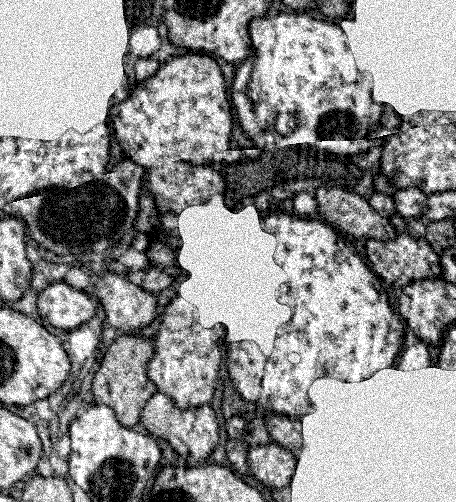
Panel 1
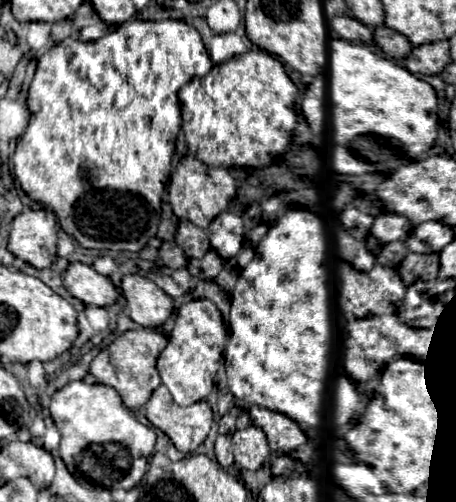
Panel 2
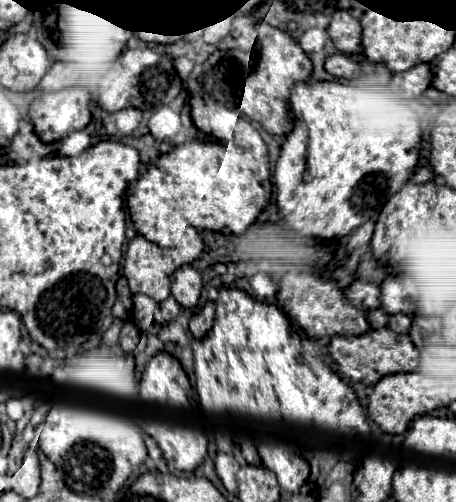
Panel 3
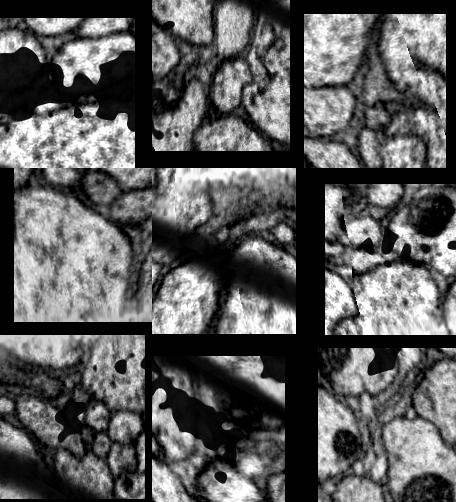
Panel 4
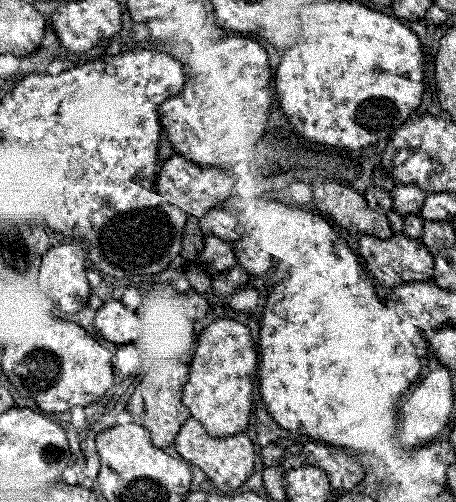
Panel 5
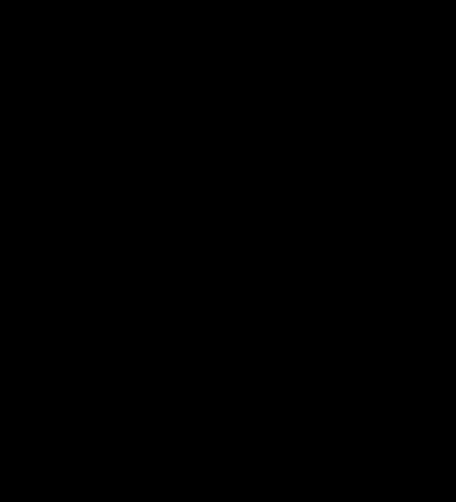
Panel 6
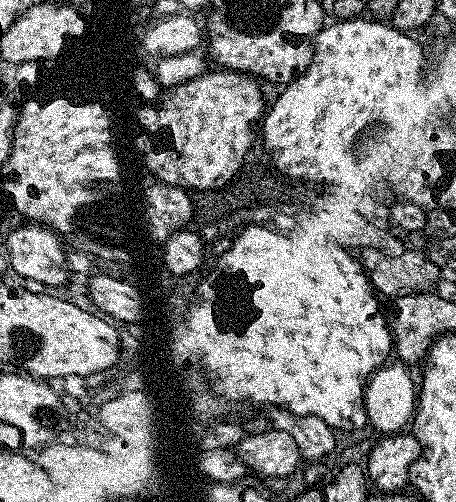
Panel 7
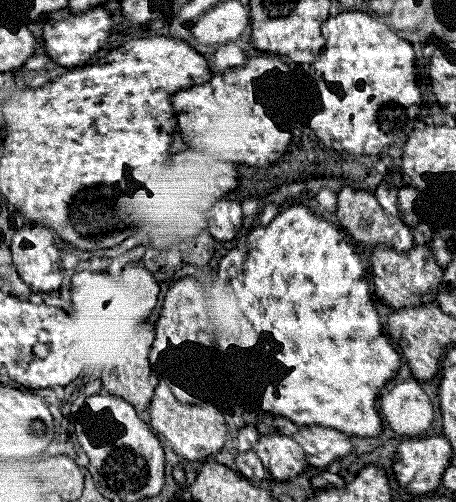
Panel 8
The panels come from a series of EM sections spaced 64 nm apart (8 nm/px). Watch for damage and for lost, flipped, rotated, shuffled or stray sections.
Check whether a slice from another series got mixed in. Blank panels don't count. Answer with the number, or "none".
none

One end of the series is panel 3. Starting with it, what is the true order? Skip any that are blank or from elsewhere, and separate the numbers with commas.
3, 1, 5, 4, 2, 7, 8

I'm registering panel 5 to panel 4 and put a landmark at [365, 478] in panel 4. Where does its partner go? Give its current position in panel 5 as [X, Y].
[75, 484]

